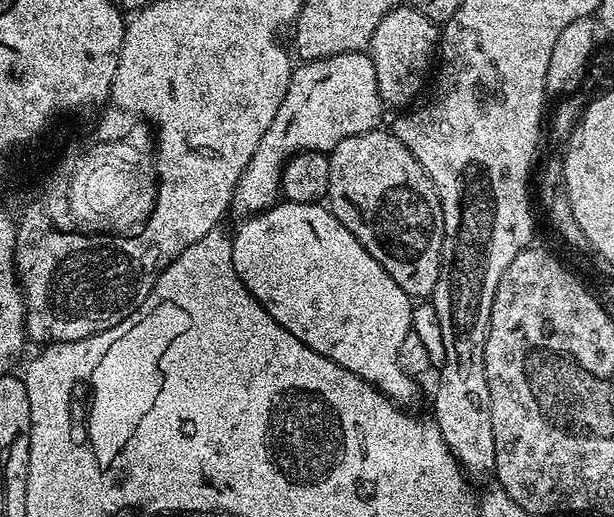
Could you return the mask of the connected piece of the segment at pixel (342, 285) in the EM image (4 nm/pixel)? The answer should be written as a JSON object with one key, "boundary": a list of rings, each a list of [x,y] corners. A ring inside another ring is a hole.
{"boundary":[[[280,200],[269,210],[245,217],[241,222],[244,223],[237,228],[236,234],[231,235],[234,272],[238,272],[242,284],[255,296],[258,304],[262,304],[262,308],[266,308],[266,312],[270,312],[270,316],[274,316],[274,320],[278,320],[278,324],[282,324],[282,328],[286,328],[286,332],[290,332],[290,336],[298,336],[298,340],[302,340],[302,344],[306,344],[306,348],[314,348],[314,352],[326,356],[326,360],[334,360],[334,364],[346,368],[346,372],[354,372],[354,376],[366,380],[401,407],[411,407],[411,402],[416,398],[418,382],[415,377],[404,372],[402,364],[399,363],[399,349],[402,348],[402,342],[406,339],[407,334],[412,332],[414,302],[406,292],[402,292],[402,288],[398,288],[398,284],[394,284],[394,280],[390,280],[386,268],[382,268],[382,264],[378,264],[378,260],[374,260],[374,256],[370,256],[370,252],[366,252],[366,248],[362,248],[360,241],[332,215],[332,211],[324,204]]]}

